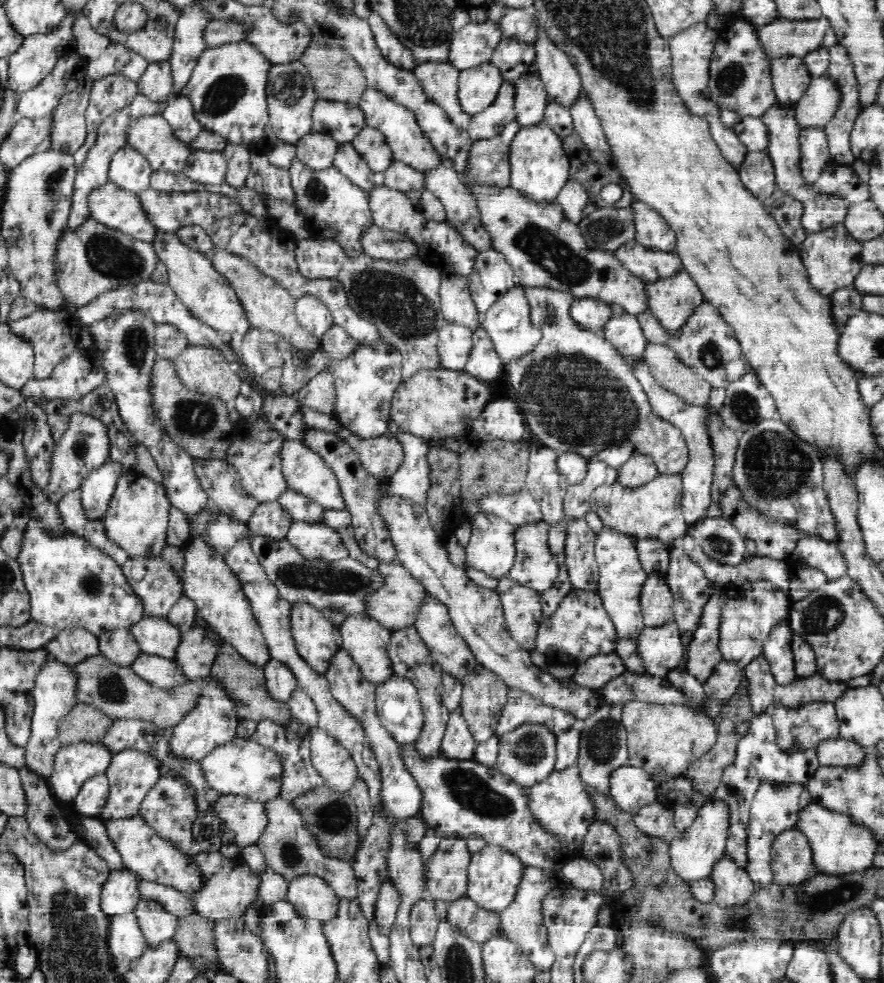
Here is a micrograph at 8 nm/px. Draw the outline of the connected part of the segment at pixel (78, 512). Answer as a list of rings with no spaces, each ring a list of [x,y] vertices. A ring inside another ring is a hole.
[[[74,488],[65,494],[56,505],[56,517],[60,521],[60,528],[72,535],[83,536],[86,525],[84,511],[80,505],[81,489]]]

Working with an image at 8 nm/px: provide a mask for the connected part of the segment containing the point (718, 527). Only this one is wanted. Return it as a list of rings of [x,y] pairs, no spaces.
[[[706,517],[692,524],[688,534],[704,553],[720,564],[736,566],[748,558],[744,536],[736,530],[731,519]]]

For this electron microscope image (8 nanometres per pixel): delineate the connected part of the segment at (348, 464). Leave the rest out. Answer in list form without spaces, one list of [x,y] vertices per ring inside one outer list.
[[[303,426],[303,434],[301,442],[310,448],[316,455],[320,456],[324,466],[328,467],[336,480],[338,481],[339,489],[341,490],[345,507],[351,512],[351,523],[355,532],[360,551],[370,559],[371,562],[378,563],[380,570],[385,570],[386,566],[393,565],[397,560],[396,547],[393,545],[393,540],[388,534],[386,525],[382,523],[382,519],[376,515],[374,509],[374,496],[380,488],[387,485],[386,482],[380,482],[374,479],[362,469],[361,461],[358,460],[356,453],[349,448],[348,444],[340,443],[336,436],[330,431],[323,429],[314,429],[310,426]]]

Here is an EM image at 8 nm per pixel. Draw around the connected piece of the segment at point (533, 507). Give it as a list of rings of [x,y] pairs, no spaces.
[[[524,488],[522,492],[508,496],[492,495],[483,500],[483,512],[492,513],[516,530],[526,525],[535,525],[543,521],[540,505]]]

